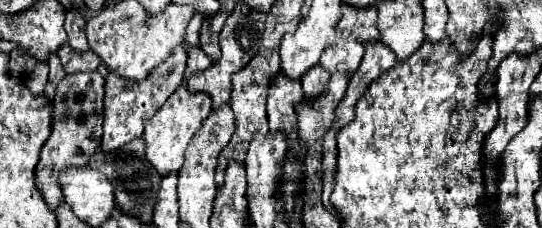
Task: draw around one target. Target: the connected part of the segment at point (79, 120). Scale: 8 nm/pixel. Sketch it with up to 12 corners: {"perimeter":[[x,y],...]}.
{"perimeter":[[99,71],[65,75],[35,183],[51,209],[61,171],[85,167],[101,145]]}

